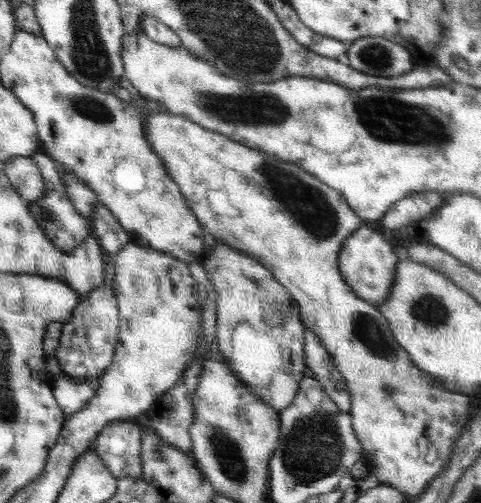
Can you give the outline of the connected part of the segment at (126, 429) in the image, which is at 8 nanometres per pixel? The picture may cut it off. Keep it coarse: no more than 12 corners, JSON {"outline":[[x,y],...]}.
{"outline":[[110,423],[93,451],[116,478],[141,478],[142,430]]}

